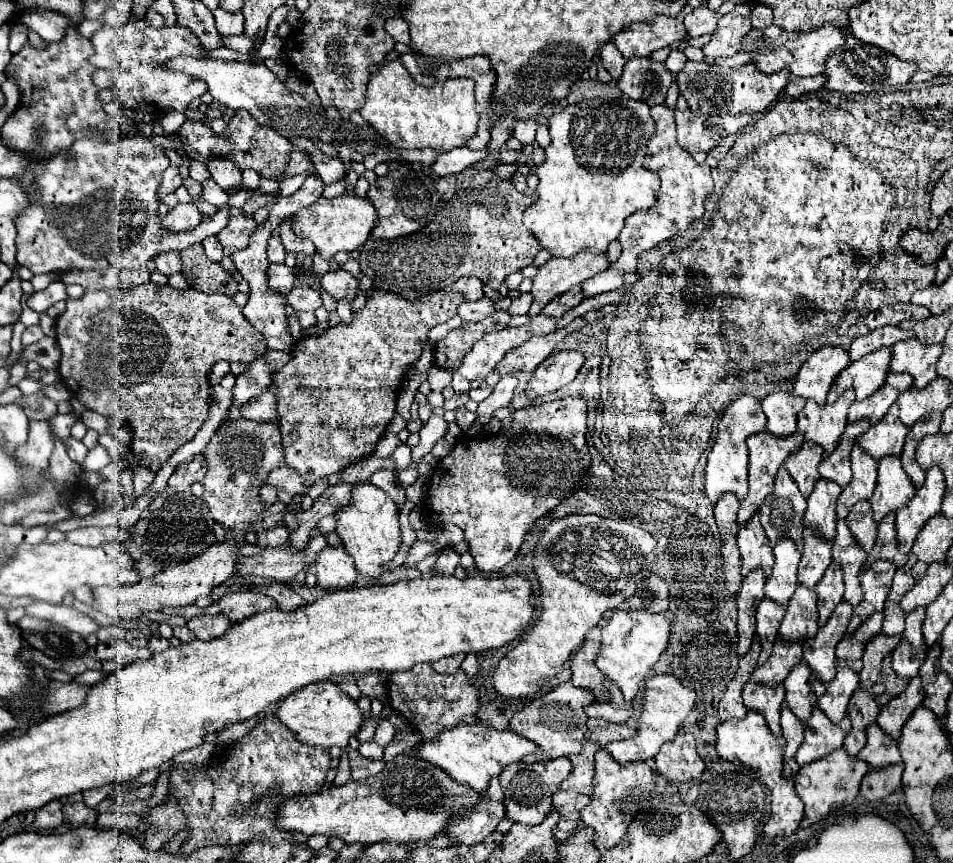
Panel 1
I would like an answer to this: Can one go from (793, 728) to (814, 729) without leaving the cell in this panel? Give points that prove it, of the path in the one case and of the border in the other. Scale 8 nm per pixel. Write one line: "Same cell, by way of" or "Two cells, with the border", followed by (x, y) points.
Two cells, with the border (800, 768), (799, 764), (795, 761), (795, 755), (797, 754), (798, 748), (801, 746), (801, 743), (804, 739), (804, 722)

